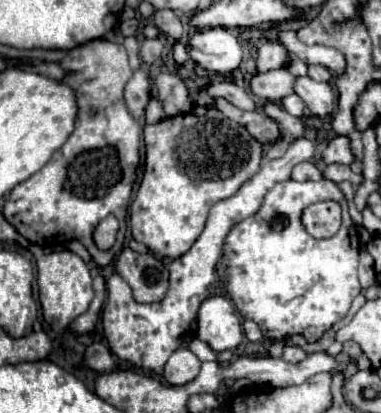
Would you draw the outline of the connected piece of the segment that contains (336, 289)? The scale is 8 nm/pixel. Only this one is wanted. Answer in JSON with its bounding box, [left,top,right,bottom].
[222,180,362,342]

